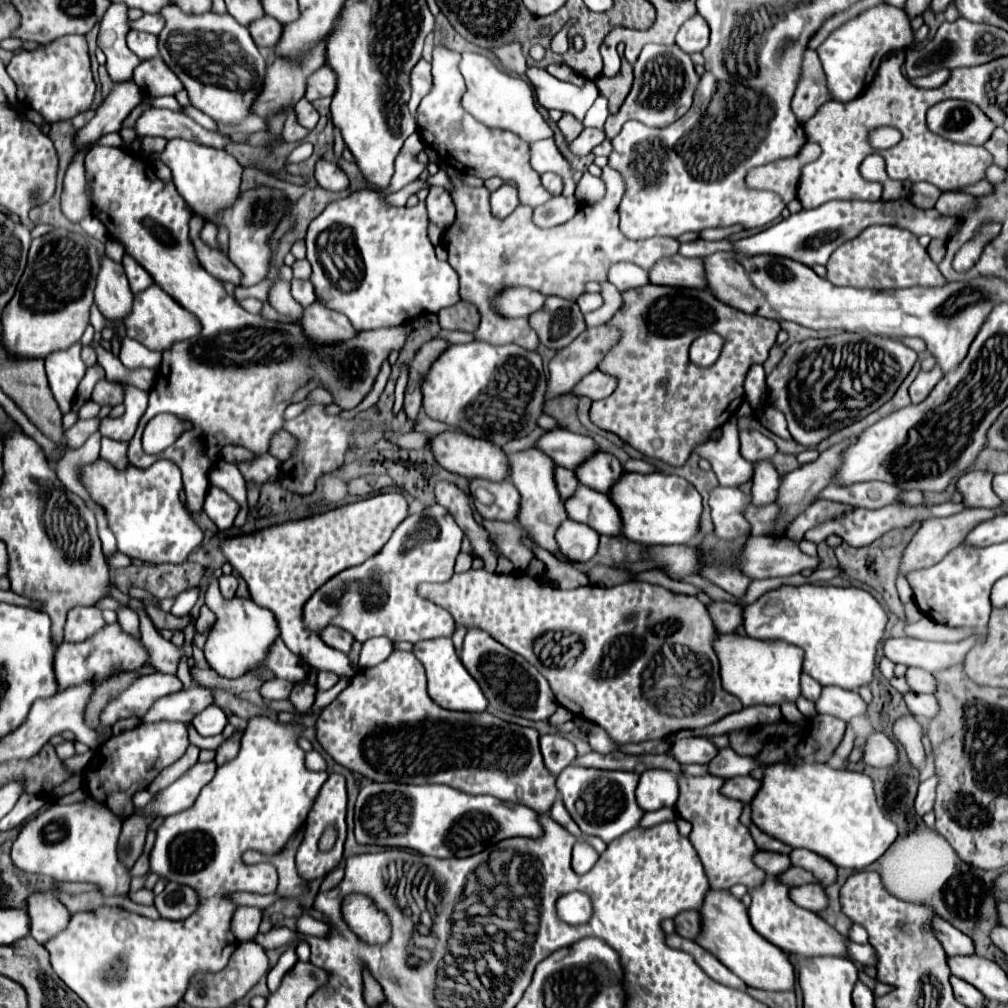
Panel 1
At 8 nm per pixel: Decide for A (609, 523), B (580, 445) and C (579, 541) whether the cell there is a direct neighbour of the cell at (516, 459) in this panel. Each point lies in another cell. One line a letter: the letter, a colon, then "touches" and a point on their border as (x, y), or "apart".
A: touches (566, 509)
B: touches (545, 454)
C: touches (555, 534)

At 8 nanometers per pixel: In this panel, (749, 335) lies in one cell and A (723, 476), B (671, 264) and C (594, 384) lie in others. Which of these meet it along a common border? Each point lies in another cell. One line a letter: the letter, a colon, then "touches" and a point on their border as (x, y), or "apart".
A: touches (698, 444)
B: touches (677, 286)
C: touches (614, 388)

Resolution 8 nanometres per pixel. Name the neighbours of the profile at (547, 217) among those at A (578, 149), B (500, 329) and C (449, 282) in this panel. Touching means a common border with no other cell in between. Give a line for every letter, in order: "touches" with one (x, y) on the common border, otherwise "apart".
A: apart
B: touches (557, 225)
C: apart

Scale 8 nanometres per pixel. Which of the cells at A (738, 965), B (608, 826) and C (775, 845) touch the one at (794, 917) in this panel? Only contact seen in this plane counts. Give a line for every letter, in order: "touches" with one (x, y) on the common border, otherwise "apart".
A: touches (764, 937)
B: apart
C: apart

